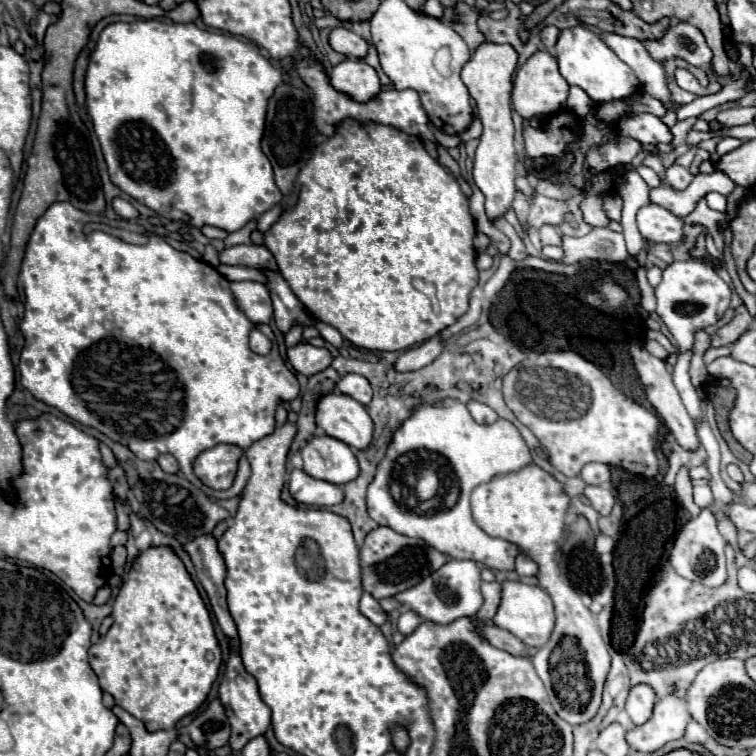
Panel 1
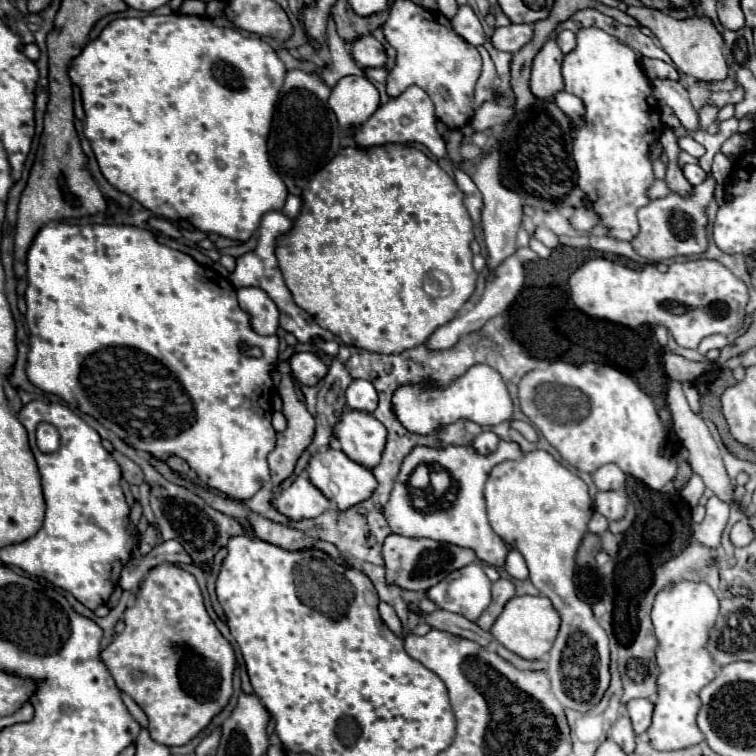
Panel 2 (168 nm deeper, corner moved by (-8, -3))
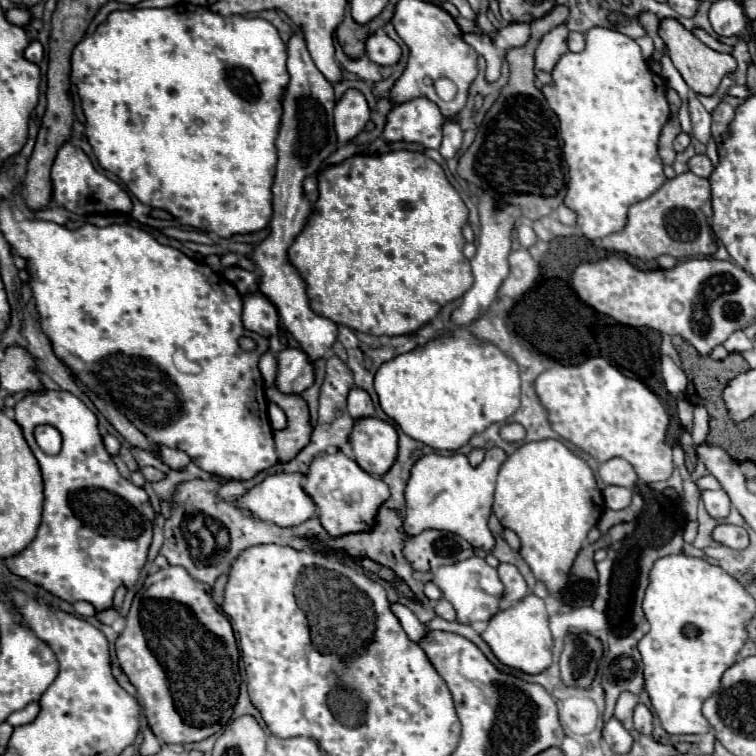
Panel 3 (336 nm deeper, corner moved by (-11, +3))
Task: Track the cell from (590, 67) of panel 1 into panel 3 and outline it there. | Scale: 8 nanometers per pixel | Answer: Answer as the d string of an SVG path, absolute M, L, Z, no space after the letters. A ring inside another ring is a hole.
M595 26L591 30L585 32L585 50L575 54L575 52L567 52L561 56L561 60L557 62L555 70L551 72L553 76L553 86L543 86L543 94L547 96L547 102L551 106L551 110L559 116L561 120L561 136L563 136L563 154L565 154L565 162L569 166L569 184L567 184L567 196L565 196L565 206L569 206L571 210L577 212L577 226L583 230L583 234L589 238L589 240L595 240L595 238L603 238L607 234L615 234L615 232L621 232L627 224L627 210L631 204L639 202L639 200L645 200L649 198L653 192L657 192L663 182L667 180L665 174L663 174L663 162L657 154L657 142L659 142L659 134L661 134L661 128L667 124L669 120L669 104L667 104L667 98L665 98L665 90L667 90L667 84L661 76L657 76L655 72L649 70L649 64L645 58L641 58L641 48L637 46L637 42L621 32L615 32L615 30L609 30L609 28L601 28L601 26Z

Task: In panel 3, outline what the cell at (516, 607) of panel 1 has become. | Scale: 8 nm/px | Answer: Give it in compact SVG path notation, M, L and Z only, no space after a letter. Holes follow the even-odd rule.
M527 594L515 606L497 612L489 620L489 626L481 636L503 664L523 670L527 674L537 674L537 672L549 668L549 664L553 660L553 656L551 656L553 636L549 630L549 614L545 608L545 600L541 600L535 594Z

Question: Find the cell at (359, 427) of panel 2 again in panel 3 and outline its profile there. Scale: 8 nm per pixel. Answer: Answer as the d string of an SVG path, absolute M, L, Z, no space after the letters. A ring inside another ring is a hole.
M359 418L349 436L357 464L369 474L383 476L395 462L397 430L379 418Z

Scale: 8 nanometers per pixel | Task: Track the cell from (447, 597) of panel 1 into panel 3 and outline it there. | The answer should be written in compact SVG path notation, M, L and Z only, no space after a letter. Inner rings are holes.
M471 556L471 560L463 560L459 564L437 568L433 572L431 582L443 592L443 598L453 604L453 608L457 612L457 622L461 622L461 624L489 620L495 612L499 612L503 584L497 576L497 570L491 568L483 558Z

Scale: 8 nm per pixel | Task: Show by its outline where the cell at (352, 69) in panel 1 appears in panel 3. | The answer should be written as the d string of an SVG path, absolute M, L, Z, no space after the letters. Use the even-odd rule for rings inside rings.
M349 88L335 104L335 132L339 142L355 138L371 118L367 98L361 90Z

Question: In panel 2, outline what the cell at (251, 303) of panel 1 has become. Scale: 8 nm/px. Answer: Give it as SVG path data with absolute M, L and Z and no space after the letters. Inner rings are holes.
M240 288L238 290L238 302L242 310L248 310L248 316L252 318L252 330L262 336L276 334L280 310L278 306L268 298L268 294L260 288Z

